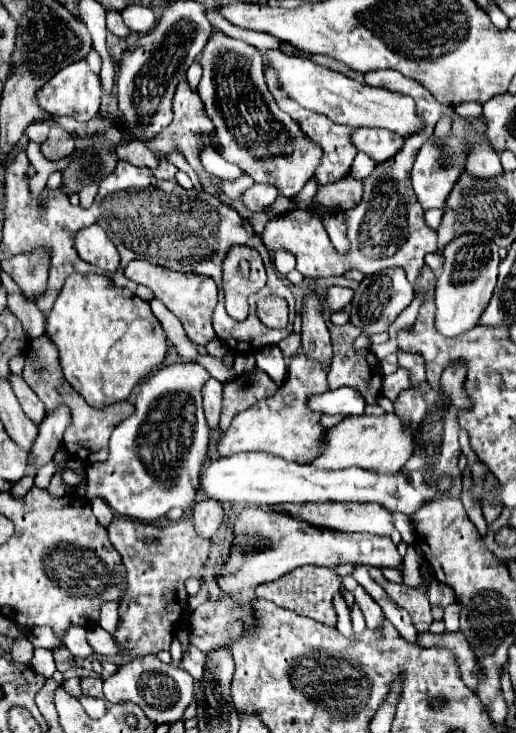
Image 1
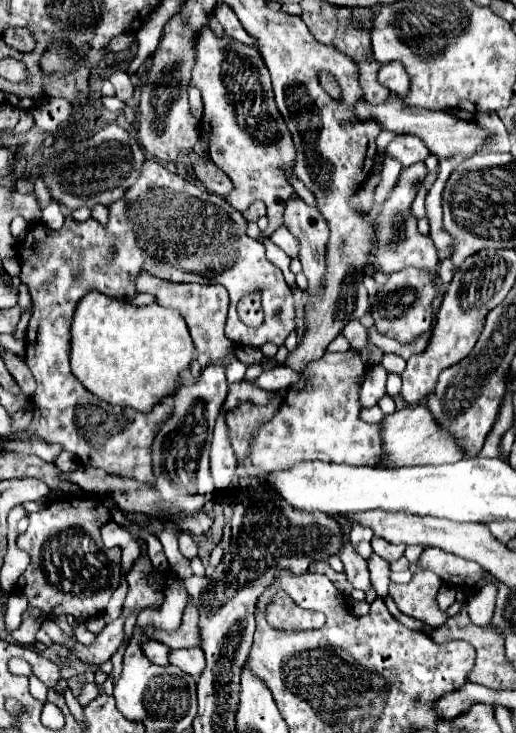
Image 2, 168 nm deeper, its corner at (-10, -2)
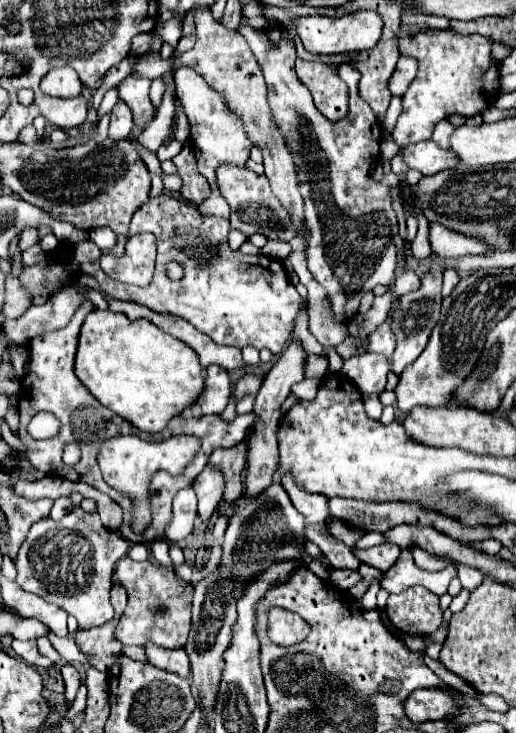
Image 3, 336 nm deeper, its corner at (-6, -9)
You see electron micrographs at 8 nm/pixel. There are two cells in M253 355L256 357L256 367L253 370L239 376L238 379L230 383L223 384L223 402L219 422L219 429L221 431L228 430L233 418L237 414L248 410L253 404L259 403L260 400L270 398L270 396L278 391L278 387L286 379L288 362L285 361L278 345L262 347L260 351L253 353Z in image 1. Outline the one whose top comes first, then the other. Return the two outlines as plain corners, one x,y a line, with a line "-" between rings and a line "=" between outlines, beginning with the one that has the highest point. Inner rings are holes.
278,345
262,347
253,355
256,357
256,367
260,371
266,372
278,387
284,383
288,362
285,361
=
255,367
230,383
223,384
223,402
219,429
227,431
233,418
248,410
260,400
270,398
278,391
278,385
266,372

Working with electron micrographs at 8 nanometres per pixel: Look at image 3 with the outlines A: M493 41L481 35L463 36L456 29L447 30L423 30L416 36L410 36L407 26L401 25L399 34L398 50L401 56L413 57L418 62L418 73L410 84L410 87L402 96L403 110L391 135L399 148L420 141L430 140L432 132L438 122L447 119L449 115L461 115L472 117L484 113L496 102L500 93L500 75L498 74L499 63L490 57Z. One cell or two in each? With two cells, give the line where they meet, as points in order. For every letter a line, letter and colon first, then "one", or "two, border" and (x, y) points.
A: one

